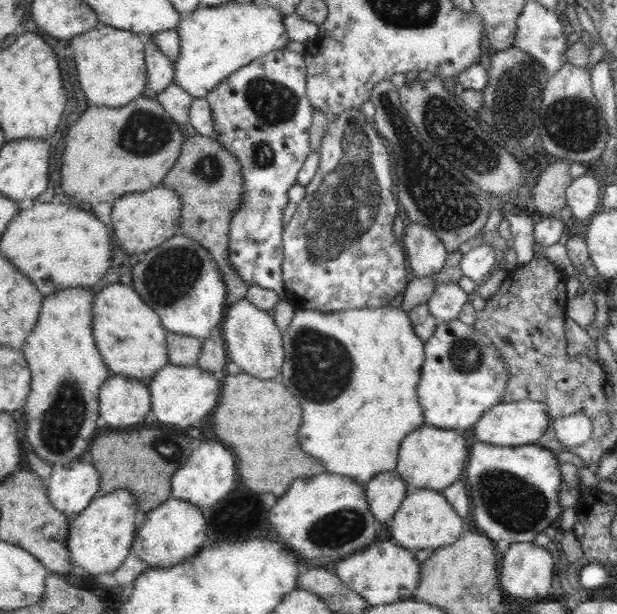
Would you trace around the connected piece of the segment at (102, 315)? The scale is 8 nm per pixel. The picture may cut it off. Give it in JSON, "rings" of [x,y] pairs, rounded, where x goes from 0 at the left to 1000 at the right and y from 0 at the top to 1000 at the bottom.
{"rings":[[[178,463],[162,476],[154,476],[147,523],[156,567],[180,609],[193,609],[240,625],[241,619],[272,591],[271,537],[250,503],[211,466]]]}

